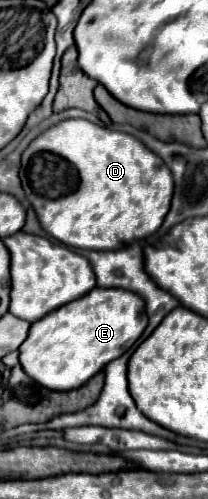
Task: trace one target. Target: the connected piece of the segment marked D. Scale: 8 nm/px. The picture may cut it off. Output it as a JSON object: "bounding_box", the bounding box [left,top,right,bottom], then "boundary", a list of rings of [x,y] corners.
{"bounding_box":[20,118,174,250],"boundary":[[[82,118],[62,120],[40,134],[22,154],[20,180],[42,228],[66,246],[88,250],[118,250],[134,240],[152,236],[170,210],[174,188],[172,174],[168,166],[164,166],[164,160],[138,138]]]}

